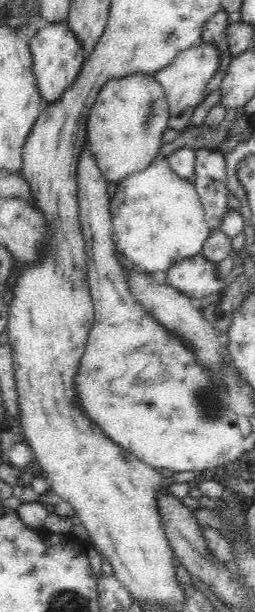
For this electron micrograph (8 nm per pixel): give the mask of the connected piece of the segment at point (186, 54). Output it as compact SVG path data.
M213 42L202 43L198 46L191 46L181 53L167 67L160 69L154 74L155 79L163 86L166 100L168 101L169 119L167 125L178 132L189 125L189 119L195 108L199 106L205 87L211 76L217 72L219 65L219 53Z

